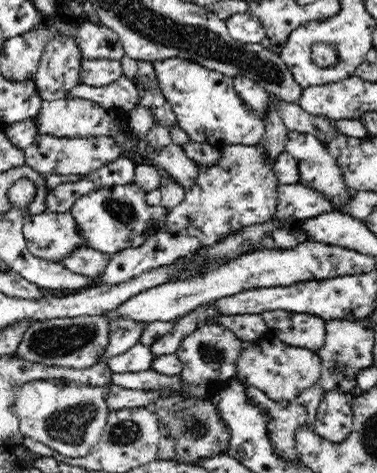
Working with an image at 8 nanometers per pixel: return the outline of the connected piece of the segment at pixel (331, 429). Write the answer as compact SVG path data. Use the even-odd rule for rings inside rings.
M326 391L319 405L313 429L330 443L342 443L354 430L353 399L338 391Z

